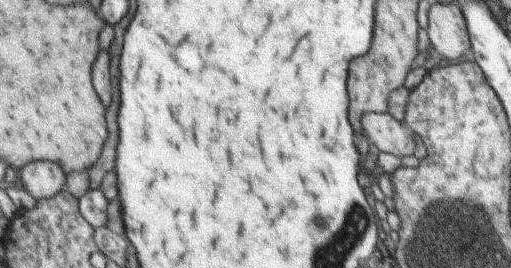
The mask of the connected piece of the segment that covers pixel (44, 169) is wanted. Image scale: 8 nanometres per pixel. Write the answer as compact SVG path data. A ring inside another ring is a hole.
M39 161L21 168L17 172L19 188L28 192L35 200L54 198L66 188L67 174L54 162Z

